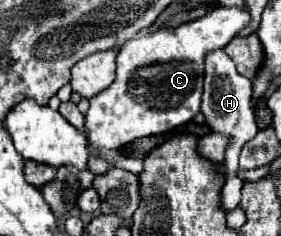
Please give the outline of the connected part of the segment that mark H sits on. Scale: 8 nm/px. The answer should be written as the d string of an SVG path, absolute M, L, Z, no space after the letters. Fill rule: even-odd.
M215 49L215 53L209 53L209 57L205 57L205 77L203 79L205 79L205 91L203 91L201 113L205 115L205 123L211 127L211 131L225 133L231 137L231 143L229 143L227 153L225 153L225 163L223 163L225 171L227 171L226 181L221 190L221 205L225 211L231 211L241 201L243 181L237 177L239 151L259 131L255 117L253 117L253 103L251 103L253 87L251 87L251 81L247 77L237 73L233 59L223 49Z

